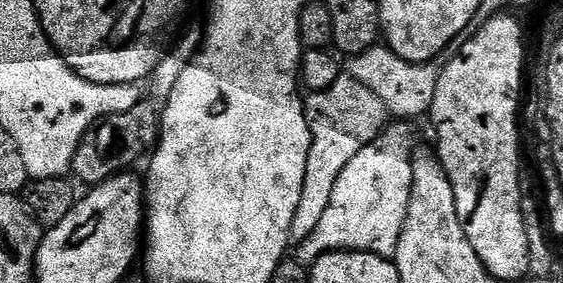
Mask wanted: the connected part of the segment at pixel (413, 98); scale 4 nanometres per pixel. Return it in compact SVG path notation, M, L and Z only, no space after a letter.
M376 45L365 52L352 54L345 63L348 76L364 83L386 105L390 116L411 119L426 116L436 95L439 67L436 62L415 62L401 59L385 45Z

